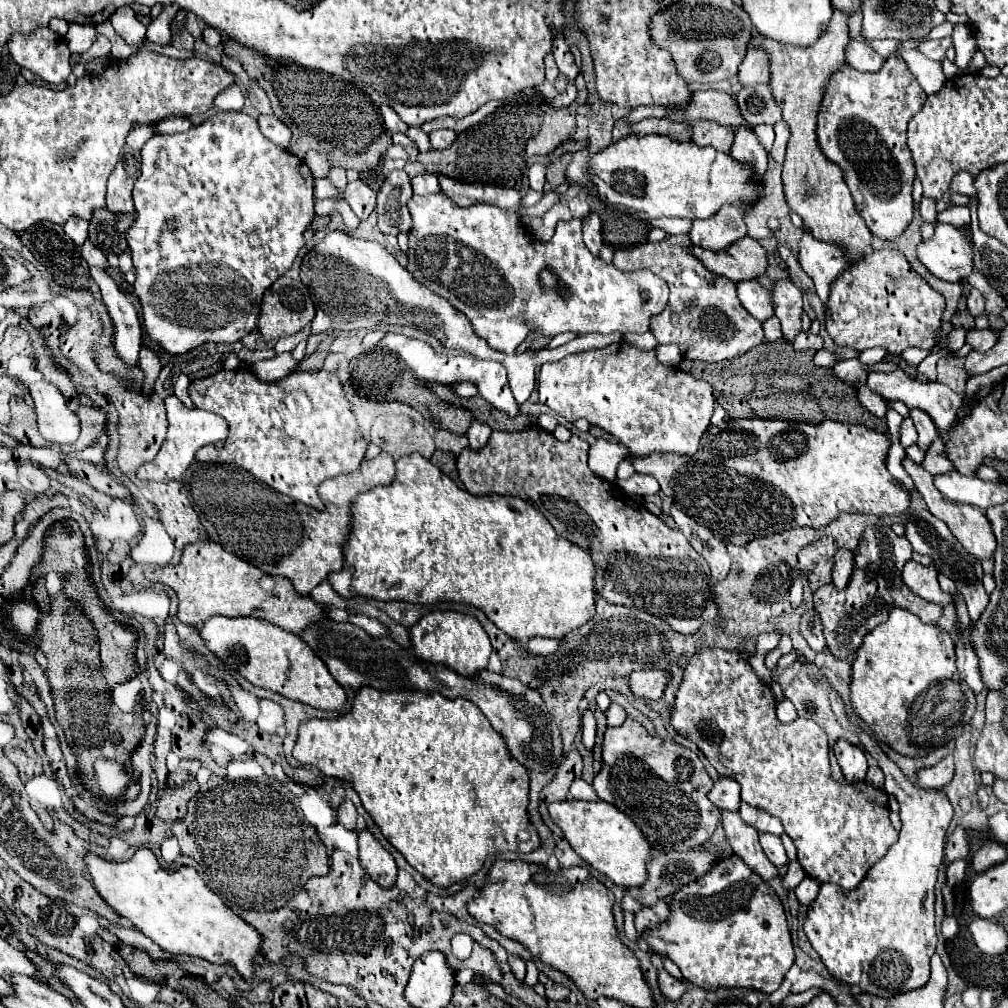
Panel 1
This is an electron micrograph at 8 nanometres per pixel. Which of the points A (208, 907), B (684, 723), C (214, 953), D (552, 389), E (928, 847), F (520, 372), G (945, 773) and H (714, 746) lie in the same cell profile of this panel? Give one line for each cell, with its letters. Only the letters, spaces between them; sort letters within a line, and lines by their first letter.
A C
B H
D
E
F
G

